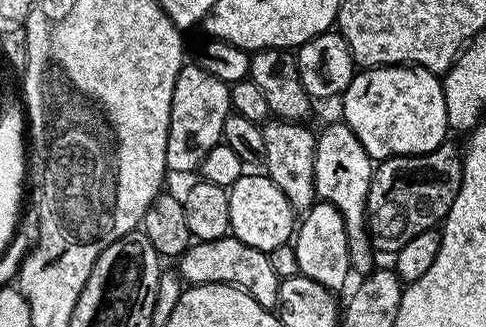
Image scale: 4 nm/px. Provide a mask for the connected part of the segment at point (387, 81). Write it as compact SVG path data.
M380 65L377 69L364 69L352 78L350 87L342 94L343 101L343 124L351 127L364 150L374 159L411 157L413 153L429 153L445 144L447 137L444 136L449 136L450 133L446 119L444 86L441 78L428 69L414 65Z

